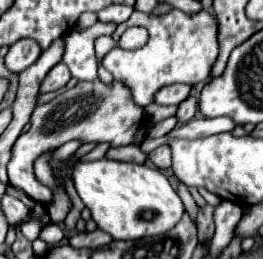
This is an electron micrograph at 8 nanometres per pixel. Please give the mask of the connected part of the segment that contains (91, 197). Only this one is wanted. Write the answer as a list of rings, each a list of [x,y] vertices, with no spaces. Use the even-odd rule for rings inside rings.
[[[98,159],[98,161],[80,161],[74,169],[74,187],[82,199],[82,203],[92,211],[92,219],[98,223],[102,231],[108,231],[118,241],[130,241],[130,239],[144,239],[144,237],[156,237],[170,229],[174,229],[182,217],[184,217],[184,203],[166,179],[166,175],[146,163],[124,163],[124,161],[112,161],[112,159]]]

